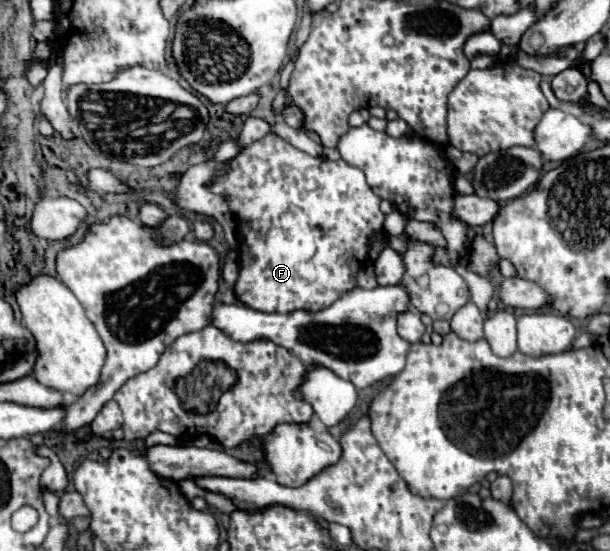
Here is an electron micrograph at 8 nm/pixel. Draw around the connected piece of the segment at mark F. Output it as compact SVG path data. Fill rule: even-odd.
M266 134L262 140L244 148L232 160L232 172L216 178L210 190L228 196L236 216L236 230L240 234L238 258L242 262L236 296L246 306L260 312L318 312L328 308L356 286L354 276L370 250L368 236L382 230L384 224L380 198L370 190L360 168L344 160L332 162L328 158L314 158L276 134Z

